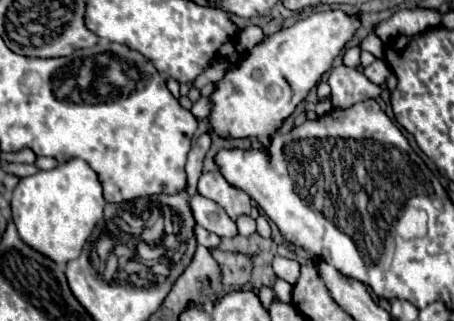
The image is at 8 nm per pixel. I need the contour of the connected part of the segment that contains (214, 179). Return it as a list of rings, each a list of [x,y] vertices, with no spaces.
[[[220,172],[202,174],[198,182],[198,192],[220,204],[226,214],[250,214],[250,196],[230,186]]]

